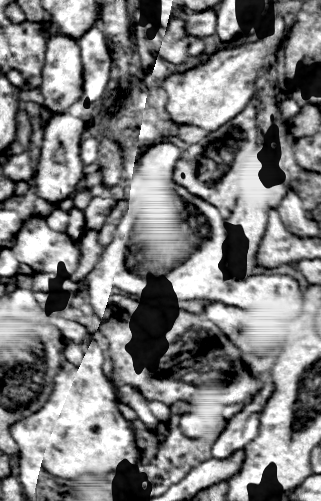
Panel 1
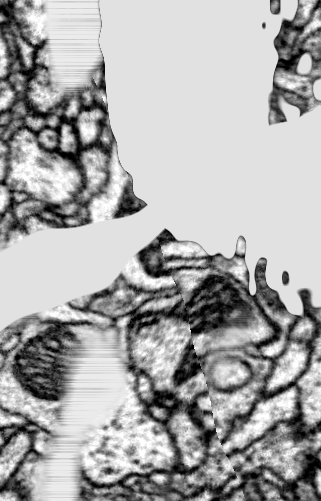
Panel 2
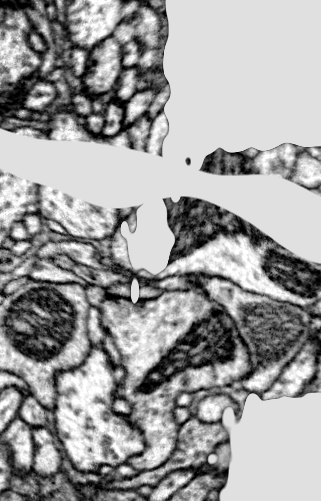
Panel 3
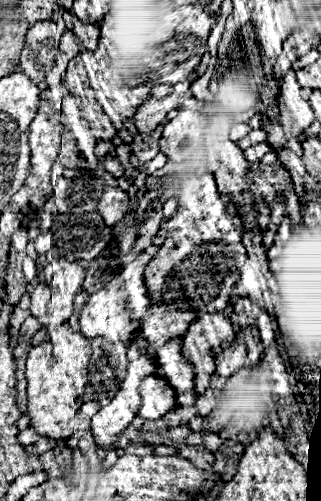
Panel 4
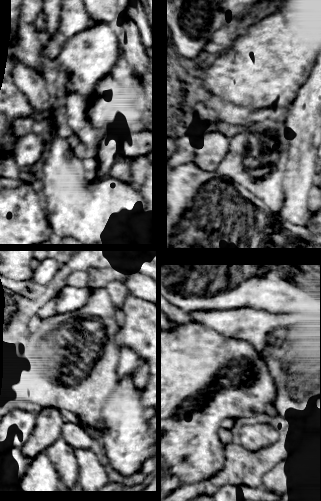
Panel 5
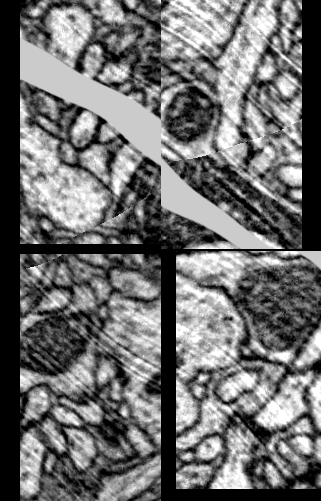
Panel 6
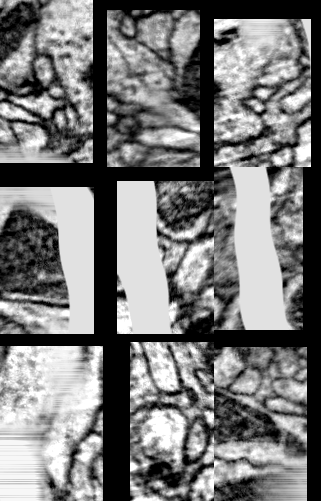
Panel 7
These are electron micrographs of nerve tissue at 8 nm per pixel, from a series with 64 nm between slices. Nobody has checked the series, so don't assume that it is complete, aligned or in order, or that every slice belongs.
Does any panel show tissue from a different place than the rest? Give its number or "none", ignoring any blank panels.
4

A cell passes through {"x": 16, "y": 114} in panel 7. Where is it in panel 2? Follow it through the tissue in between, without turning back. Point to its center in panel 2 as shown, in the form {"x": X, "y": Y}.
{"x": 44, "y": 443}

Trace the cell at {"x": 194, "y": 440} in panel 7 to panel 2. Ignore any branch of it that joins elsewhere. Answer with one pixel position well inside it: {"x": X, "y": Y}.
{"x": 49, "y": 84}

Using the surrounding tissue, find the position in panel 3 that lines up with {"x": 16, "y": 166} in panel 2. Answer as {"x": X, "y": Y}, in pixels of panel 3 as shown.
{"x": 47, "y": 195}

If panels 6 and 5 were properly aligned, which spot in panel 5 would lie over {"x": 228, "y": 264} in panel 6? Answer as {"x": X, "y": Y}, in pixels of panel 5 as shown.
{"x": 248, "y": 319}

